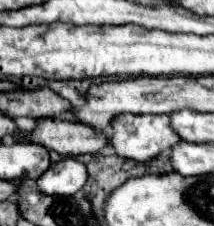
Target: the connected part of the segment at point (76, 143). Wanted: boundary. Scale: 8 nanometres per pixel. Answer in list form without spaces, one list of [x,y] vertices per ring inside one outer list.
[[[52,117],[36,119],[34,129],[28,135],[24,135],[22,141],[38,143],[50,151],[56,151],[60,155],[70,155],[70,157],[82,153],[98,153],[108,145],[104,133],[98,133],[92,127],[76,121],[62,121]]]

